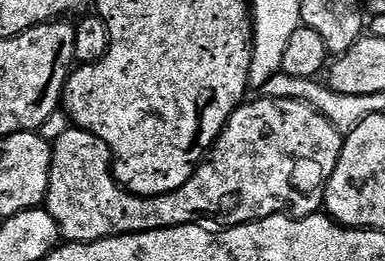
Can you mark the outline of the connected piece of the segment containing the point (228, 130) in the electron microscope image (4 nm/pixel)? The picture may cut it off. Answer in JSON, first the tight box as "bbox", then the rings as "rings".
{"bbox":[44,97,344,243],"rings":[[[258,97],[255,103],[250,102],[243,102],[241,107],[235,109],[232,117],[227,121],[225,129],[222,130],[221,137],[214,142],[213,147],[210,148],[209,155],[203,159],[202,164],[192,173],[192,177],[188,177],[188,181],[184,181],[184,185],[180,185],[180,189],[176,189],[172,193],[164,193],[163,195],[133,195],[131,191],[127,191],[126,188],[120,186],[117,179],[114,178],[114,159],[104,140],[87,131],[79,131],[77,129],[65,131],[63,135],[53,140],[52,143],[52,169],[48,177],[48,193],[46,194],[46,202],[44,204],[44,210],[56,221],[59,236],[66,243],[95,243],[101,239],[111,239],[114,235],[139,235],[145,231],[155,231],[156,229],[168,229],[169,227],[179,227],[189,223],[210,221],[206,219],[219,219],[222,222],[219,224],[222,225],[237,225],[239,223],[255,223],[258,219],[267,219],[273,215],[305,217],[307,215],[319,214],[326,202],[326,186],[336,169],[336,161],[340,161],[342,140],[344,138],[343,132],[339,131],[336,125],[332,125],[332,121],[328,121],[328,117],[321,115],[315,107],[309,107],[306,103],[299,101],[299,99],[268,99]]]}

